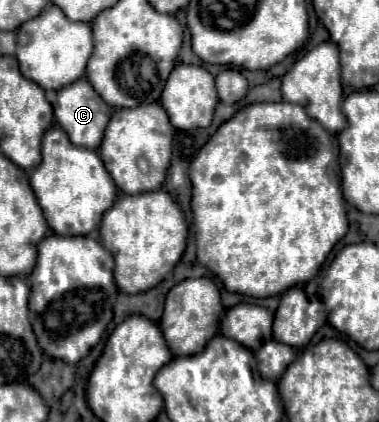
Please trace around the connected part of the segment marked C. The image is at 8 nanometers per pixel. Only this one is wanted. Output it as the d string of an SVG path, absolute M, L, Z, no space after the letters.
M86 77L56 91L54 119L68 133L70 141L74 141L74 145L78 145L78 147L96 149L100 145L100 141L104 137L104 129L110 119L110 113L112 113L112 109L102 101L102 97L98 97L98 93L94 93L94 89Z

